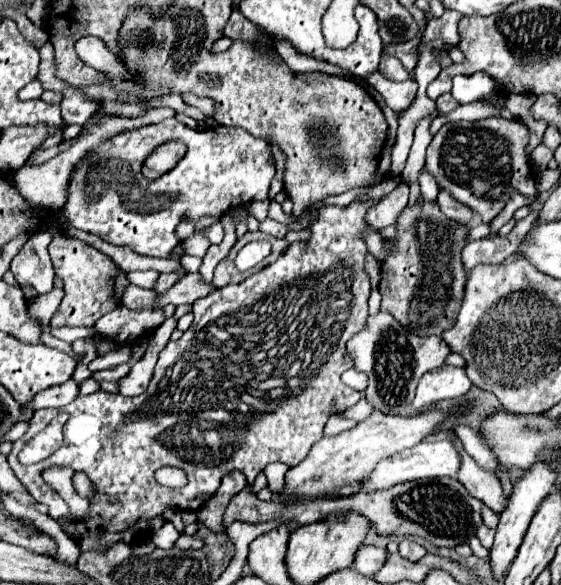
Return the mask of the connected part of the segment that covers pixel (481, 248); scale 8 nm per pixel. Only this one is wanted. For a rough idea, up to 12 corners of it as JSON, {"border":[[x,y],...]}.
{"border":[[532,210],[508,236],[468,242],[464,268],[502,264],[516,252],[518,240],[538,220]]}

